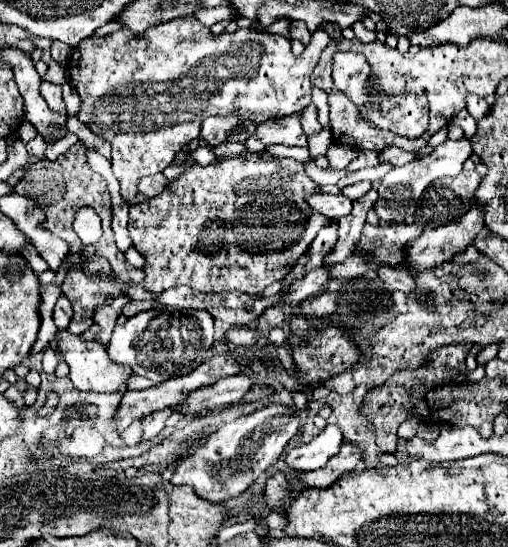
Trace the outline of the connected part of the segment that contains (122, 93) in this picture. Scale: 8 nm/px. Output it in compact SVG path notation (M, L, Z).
M195 16L157 24L143 34L133 34L123 28L109 36L91 36L73 50L67 62L69 84L81 96L81 106L75 116L113 146L111 164L115 178L121 182L121 196L133 204L139 192L139 180L163 172L175 154L199 136L201 122L207 116L237 114L241 122L261 124L269 118L297 114L307 108L311 104L309 76L329 40L329 34L321 28L313 32L303 54L293 56L291 42L285 36L251 28L237 28L233 34L221 32L215 36Z

